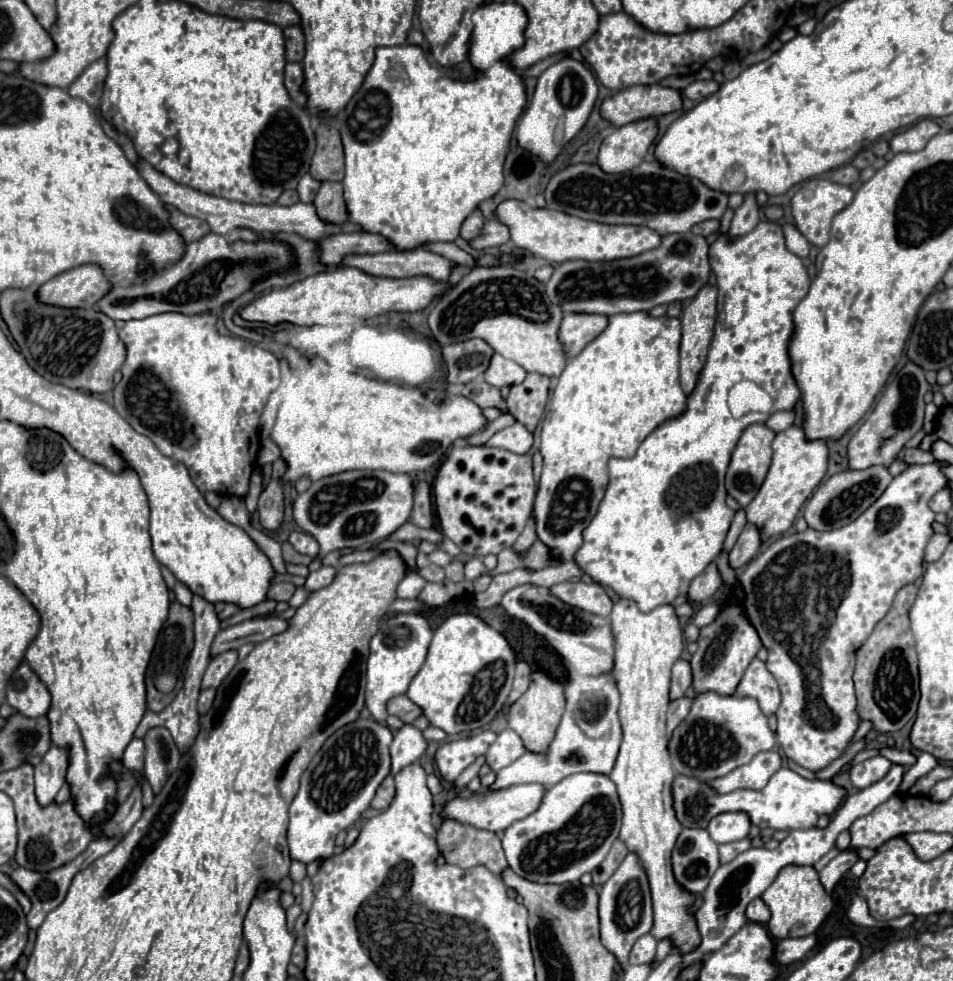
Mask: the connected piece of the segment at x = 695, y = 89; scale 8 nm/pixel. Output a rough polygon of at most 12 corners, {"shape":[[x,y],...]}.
{"shape":[[695,81],[685,87],[683,95],[703,101],[719,89],[719,83]]}

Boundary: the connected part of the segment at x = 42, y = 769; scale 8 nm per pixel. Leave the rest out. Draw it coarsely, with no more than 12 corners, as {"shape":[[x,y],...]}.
{"shape":[[53,745],[35,767],[35,795],[49,805],[63,787],[67,747]]}

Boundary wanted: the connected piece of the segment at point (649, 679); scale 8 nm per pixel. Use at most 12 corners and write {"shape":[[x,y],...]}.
{"shape":[[613,605],[623,741],[619,839],[653,897],[651,935],[701,943],[675,883],[681,833],[665,733],[683,631],[671,605]]}

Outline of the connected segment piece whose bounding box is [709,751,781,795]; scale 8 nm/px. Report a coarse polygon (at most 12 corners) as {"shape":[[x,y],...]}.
{"shape":[[763,751],[751,763],[709,781],[717,793],[763,789],[781,767],[777,751]]}

